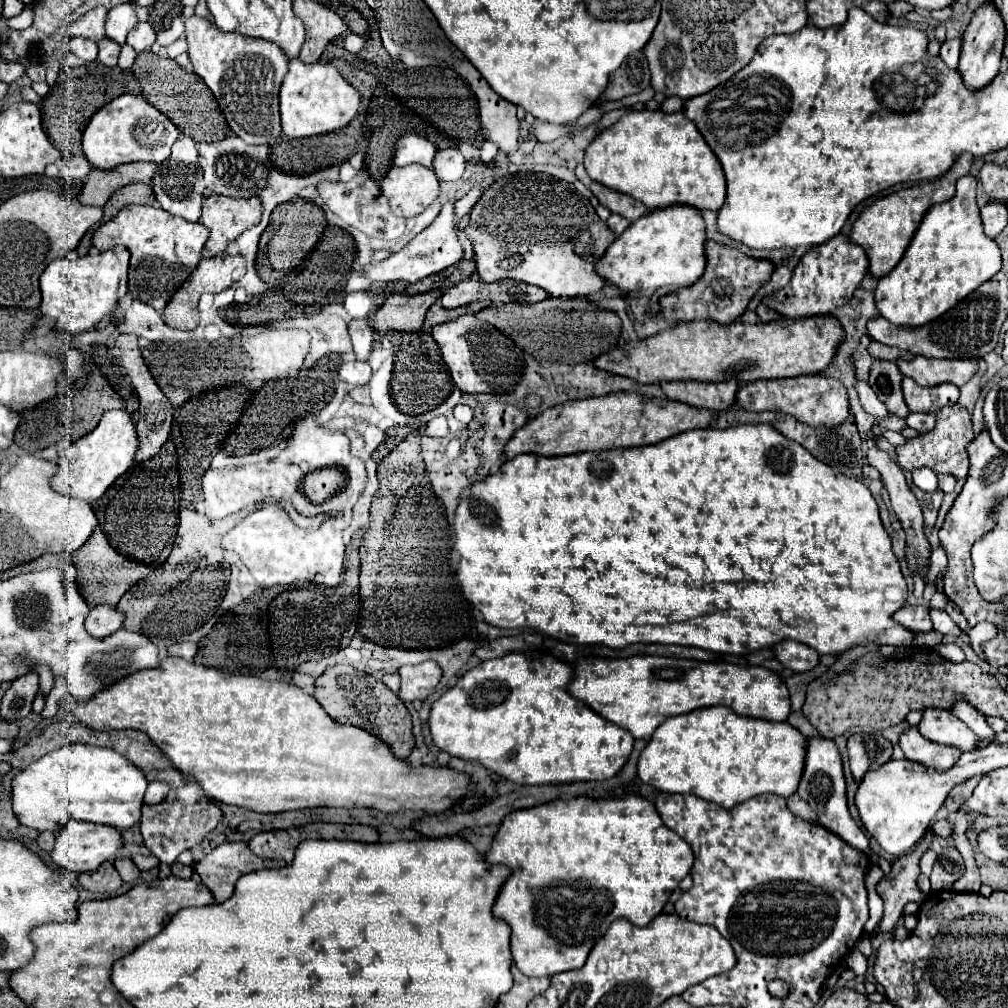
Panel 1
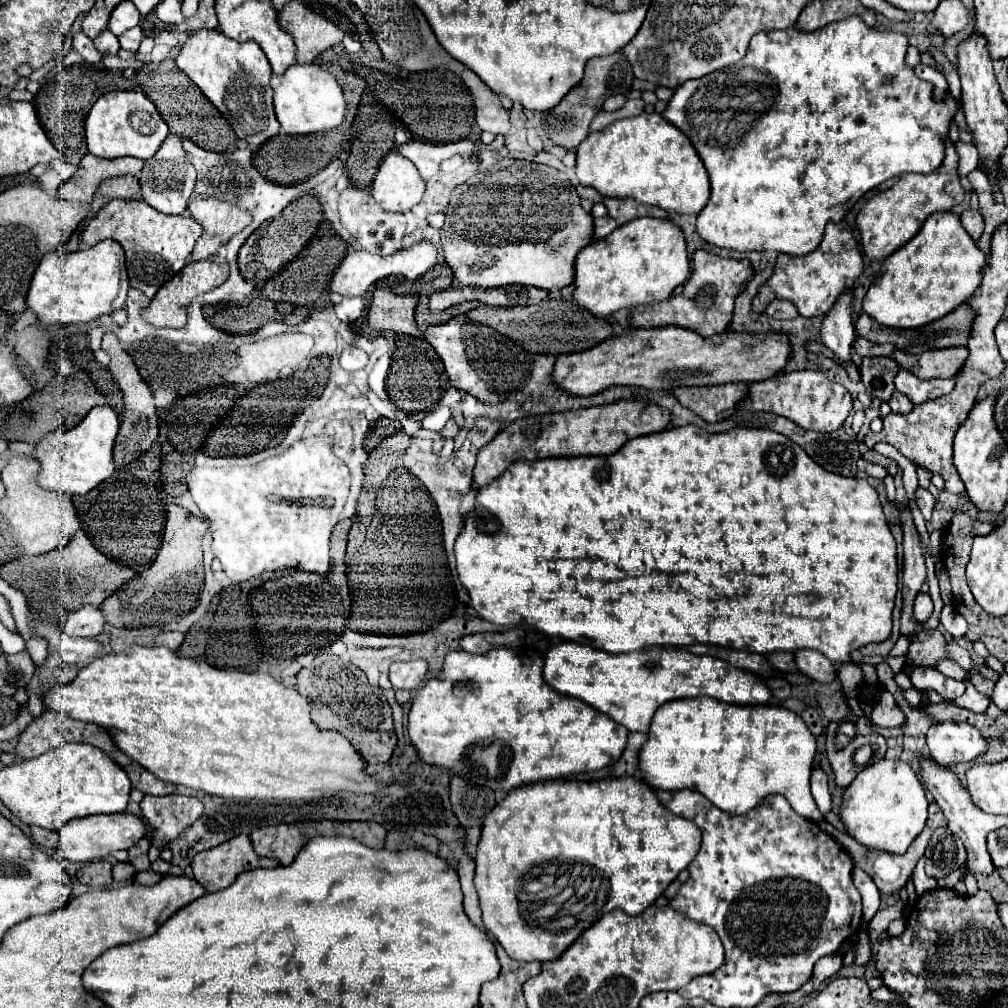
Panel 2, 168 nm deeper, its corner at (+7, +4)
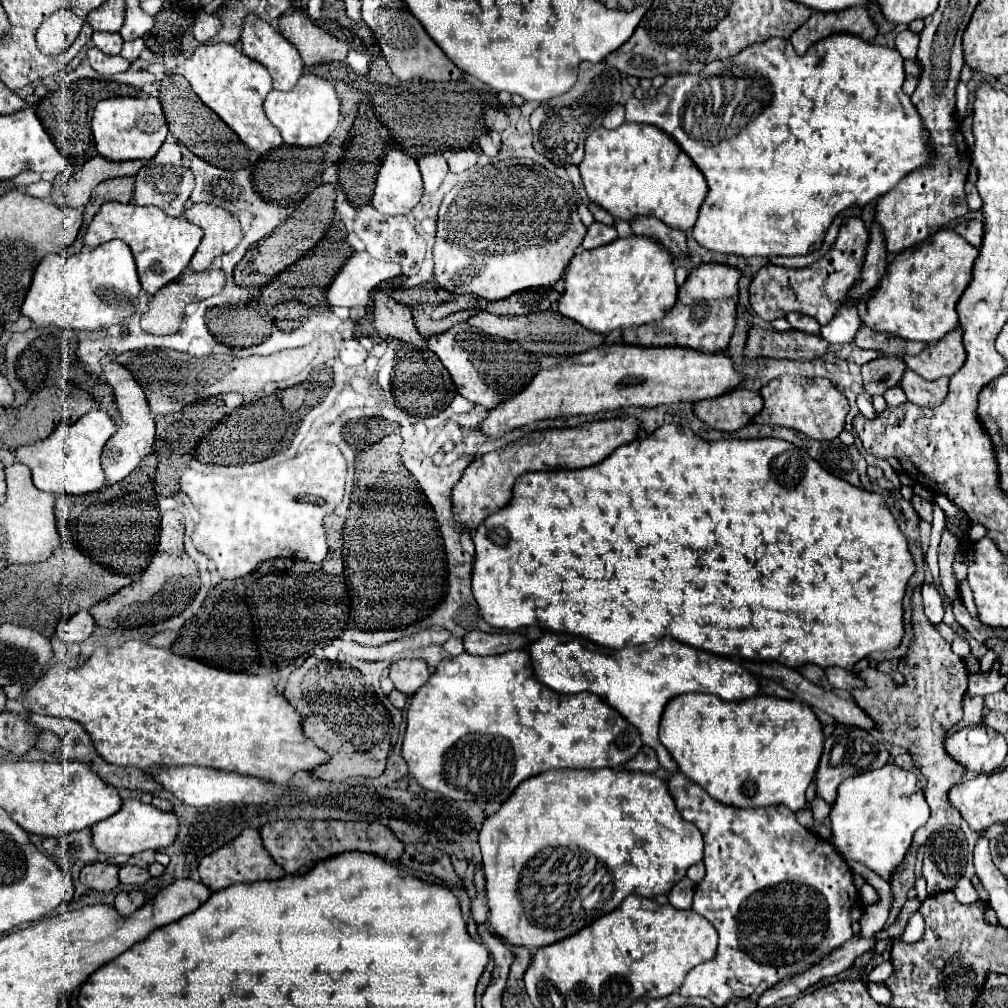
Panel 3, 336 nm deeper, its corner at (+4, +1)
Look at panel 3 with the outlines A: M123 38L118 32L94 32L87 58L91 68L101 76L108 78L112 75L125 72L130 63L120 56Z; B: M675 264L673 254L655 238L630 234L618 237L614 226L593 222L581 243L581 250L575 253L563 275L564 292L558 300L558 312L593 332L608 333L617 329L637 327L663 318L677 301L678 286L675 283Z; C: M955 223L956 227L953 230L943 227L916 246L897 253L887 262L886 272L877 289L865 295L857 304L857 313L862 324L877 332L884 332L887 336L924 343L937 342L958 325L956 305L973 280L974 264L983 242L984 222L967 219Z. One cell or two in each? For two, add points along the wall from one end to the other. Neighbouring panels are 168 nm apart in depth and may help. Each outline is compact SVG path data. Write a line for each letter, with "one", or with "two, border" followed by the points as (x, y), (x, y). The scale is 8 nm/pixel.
A: two, border (91, 44), (94, 44), (107, 54), (119, 55)
B: two, border (617, 238), (596, 247), (581, 249)
C: two, border (953, 229), (970, 244), (979, 249)

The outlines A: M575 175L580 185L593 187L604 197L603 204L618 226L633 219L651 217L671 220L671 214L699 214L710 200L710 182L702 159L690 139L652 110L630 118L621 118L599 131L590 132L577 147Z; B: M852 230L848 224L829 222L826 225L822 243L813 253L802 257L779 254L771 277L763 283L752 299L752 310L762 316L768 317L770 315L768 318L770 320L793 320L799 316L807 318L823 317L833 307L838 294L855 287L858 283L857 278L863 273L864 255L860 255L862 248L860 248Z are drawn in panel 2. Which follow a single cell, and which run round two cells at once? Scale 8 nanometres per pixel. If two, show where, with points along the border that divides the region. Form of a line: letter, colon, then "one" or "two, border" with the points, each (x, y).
A: two, border (604, 198), (633, 198), (646, 205), (662, 208), (669, 215)
B: two, border (765, 314), (765, 308), (773, 300), (781, 298), (788, 299), (796, 307), (799, 315)

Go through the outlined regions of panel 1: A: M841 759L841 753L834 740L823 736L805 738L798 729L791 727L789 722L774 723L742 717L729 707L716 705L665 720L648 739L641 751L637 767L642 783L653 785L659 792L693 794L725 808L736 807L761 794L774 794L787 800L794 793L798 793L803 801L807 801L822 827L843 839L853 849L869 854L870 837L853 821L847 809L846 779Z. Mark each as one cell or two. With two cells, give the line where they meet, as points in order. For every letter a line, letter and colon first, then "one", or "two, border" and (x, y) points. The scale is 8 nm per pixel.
A: two, border (807, 738), (804, 747), (803, 766), (796, 792)

